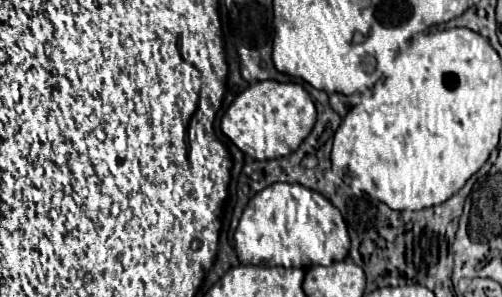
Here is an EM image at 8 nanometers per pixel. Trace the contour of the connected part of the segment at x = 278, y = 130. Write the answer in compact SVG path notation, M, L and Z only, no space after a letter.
M259 81L245 89L225 111L221 131L249 157L257 161L293 153L315 125L315 105L299 83Z

